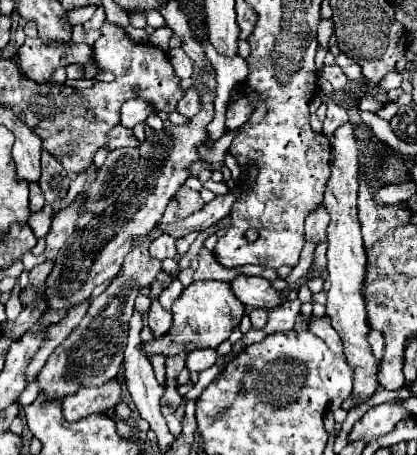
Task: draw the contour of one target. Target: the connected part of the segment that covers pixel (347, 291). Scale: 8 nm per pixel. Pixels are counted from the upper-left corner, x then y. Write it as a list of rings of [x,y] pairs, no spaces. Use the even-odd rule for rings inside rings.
[[[346,122],[338,130],[334,130],[332,140],[332,154],[330,154],[330,178],[326,182],[322,206],[330,214],[330,224],[326,228],[328,236],[328,278],[330,290],[326,300],[326,316],[332,322],[332,328],[340,334],[346,359],[350,368],[354,370],[354,390],[352,398],[342,402],[346,412],[358,408],[370,396],[374,396],[378,388],[378,364],[368,344],[370,326],[366,322],[366,300],[362,298],[362,278],[366,266],[366,252],[360,234],[360,220],[358,220],[358,144],[352,132],[352,124]]]

